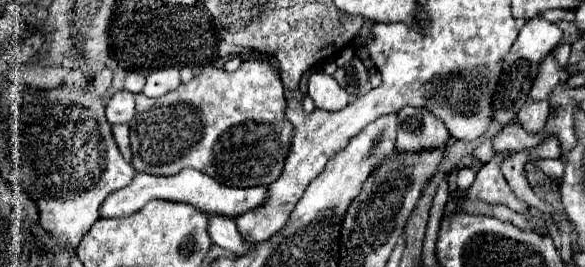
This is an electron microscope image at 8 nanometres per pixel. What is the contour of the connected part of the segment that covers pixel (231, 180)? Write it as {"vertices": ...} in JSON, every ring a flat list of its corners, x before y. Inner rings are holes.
{"vertices":[[248,59,236,71,204,67,190,83,162,97,136,95,136,113,130,121,132,165,148,175,176,175,186,167,202,171,228,187,274,183,286,163,294,125,286,119,286,97,278,71,266,59]]}

